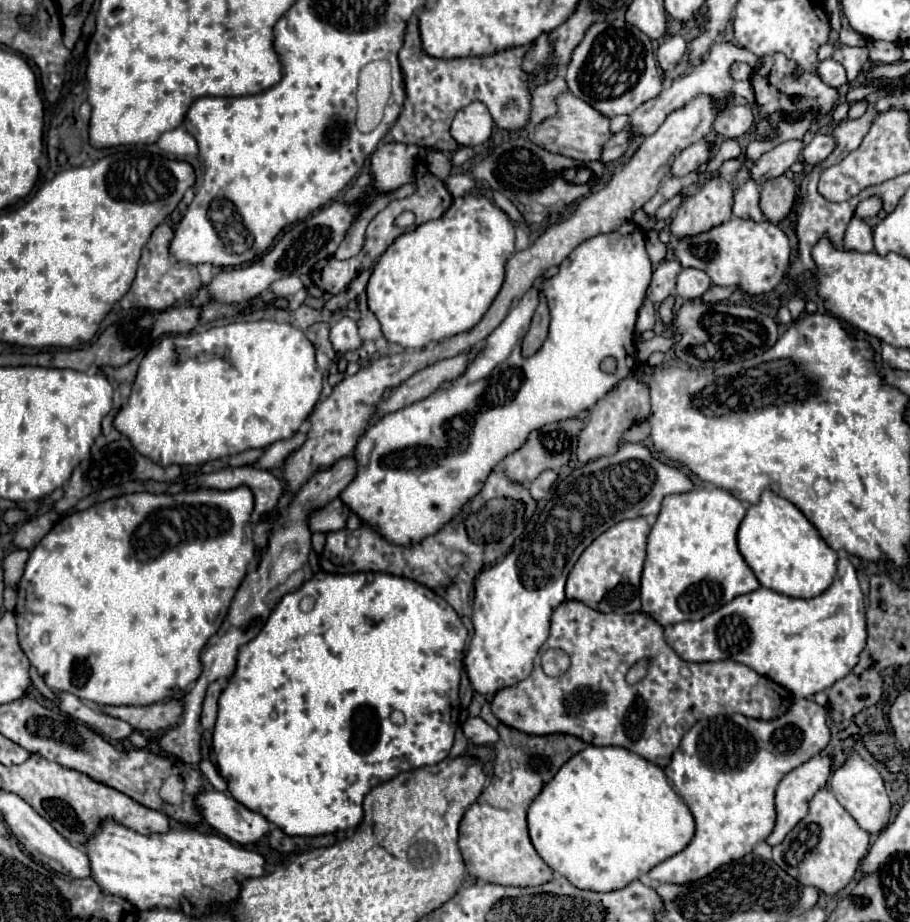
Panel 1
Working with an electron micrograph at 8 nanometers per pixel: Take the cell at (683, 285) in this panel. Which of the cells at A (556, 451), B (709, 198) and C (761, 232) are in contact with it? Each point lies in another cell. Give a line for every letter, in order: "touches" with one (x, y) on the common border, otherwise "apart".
A: apart
B: apart
C: touches (703, 270)

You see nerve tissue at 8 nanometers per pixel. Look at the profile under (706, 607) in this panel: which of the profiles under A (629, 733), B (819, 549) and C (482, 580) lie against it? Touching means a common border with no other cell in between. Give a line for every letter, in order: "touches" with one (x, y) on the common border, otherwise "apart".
A: touches (652, 618)
B: touches (740, 551)
C: touches (672, 494)

